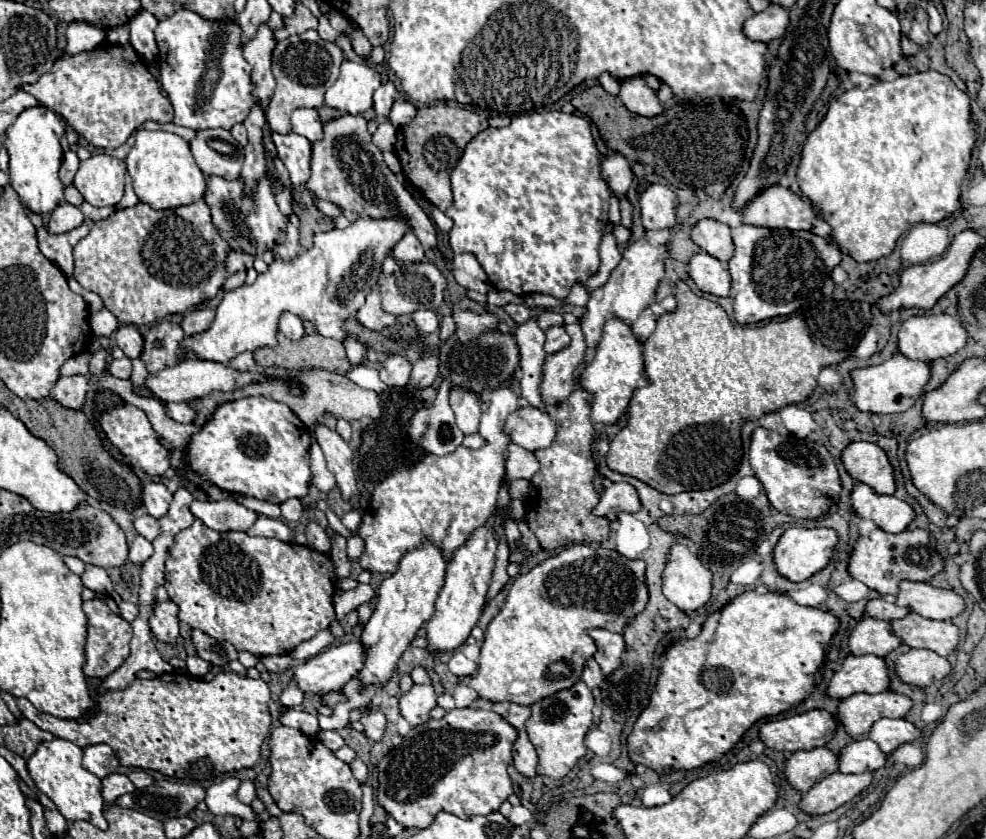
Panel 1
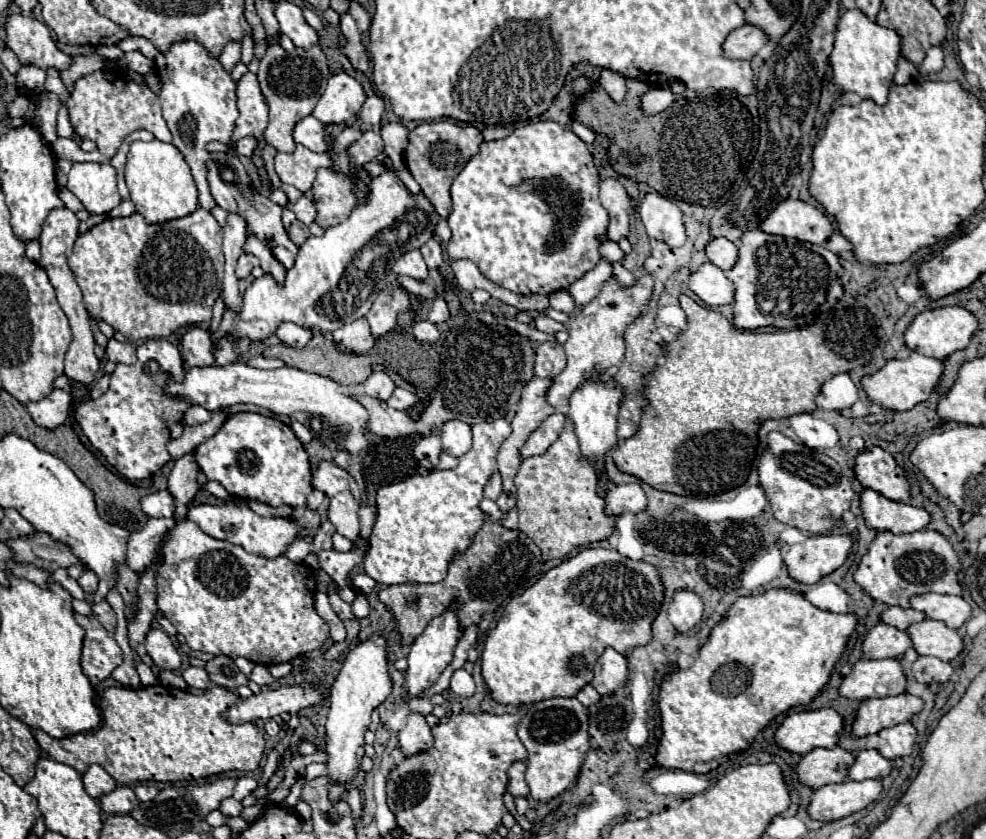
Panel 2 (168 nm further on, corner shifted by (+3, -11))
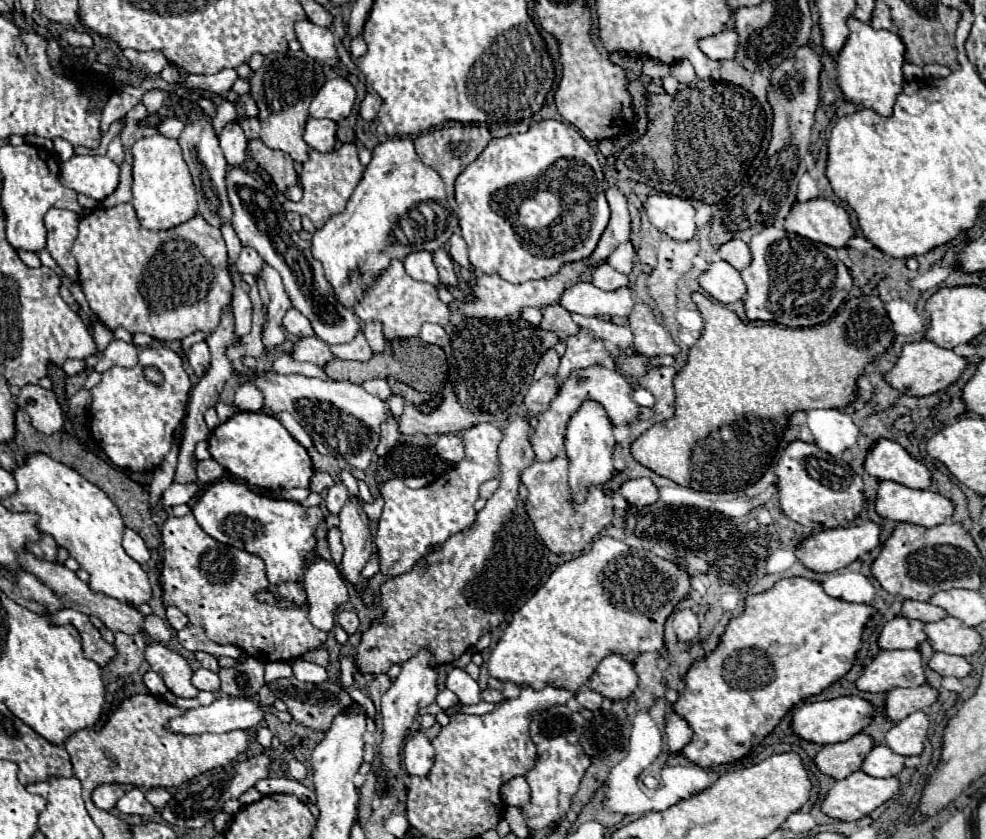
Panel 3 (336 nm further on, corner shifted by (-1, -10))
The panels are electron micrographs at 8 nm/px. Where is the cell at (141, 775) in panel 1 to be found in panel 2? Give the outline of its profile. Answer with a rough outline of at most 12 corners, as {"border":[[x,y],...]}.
{"border":[[137,784],[135,796],[149,802],[157,796],[157,788],[151,784]]}

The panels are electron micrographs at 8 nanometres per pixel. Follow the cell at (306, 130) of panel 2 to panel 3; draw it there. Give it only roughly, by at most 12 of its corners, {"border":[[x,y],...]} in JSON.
{"border":[[307,119],[305,143],[315,151],[333,151],[337,123]]}

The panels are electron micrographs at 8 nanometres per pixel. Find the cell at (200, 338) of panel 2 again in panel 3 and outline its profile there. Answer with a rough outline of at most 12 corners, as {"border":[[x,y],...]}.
{"border":[[205,341],[191,345],[187,361],[201,377],[211,365]]}

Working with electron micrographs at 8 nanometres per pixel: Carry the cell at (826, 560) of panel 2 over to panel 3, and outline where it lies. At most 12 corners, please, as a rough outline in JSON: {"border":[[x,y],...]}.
{"border":[[881,525],[809,535],[797,549],[815,573],[831,573],[871,553]]}

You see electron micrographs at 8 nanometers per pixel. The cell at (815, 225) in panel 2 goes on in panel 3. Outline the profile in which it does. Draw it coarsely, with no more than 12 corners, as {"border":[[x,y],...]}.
{"border":[[827,199],[793,205],[785,229],[835,249],[855,235]]}

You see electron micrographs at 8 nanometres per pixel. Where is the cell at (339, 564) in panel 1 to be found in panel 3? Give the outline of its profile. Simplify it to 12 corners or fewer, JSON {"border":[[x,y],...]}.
{"border":[[339,611],[337,623],[347,635],[359,627],[359,619],[353,611]]}

